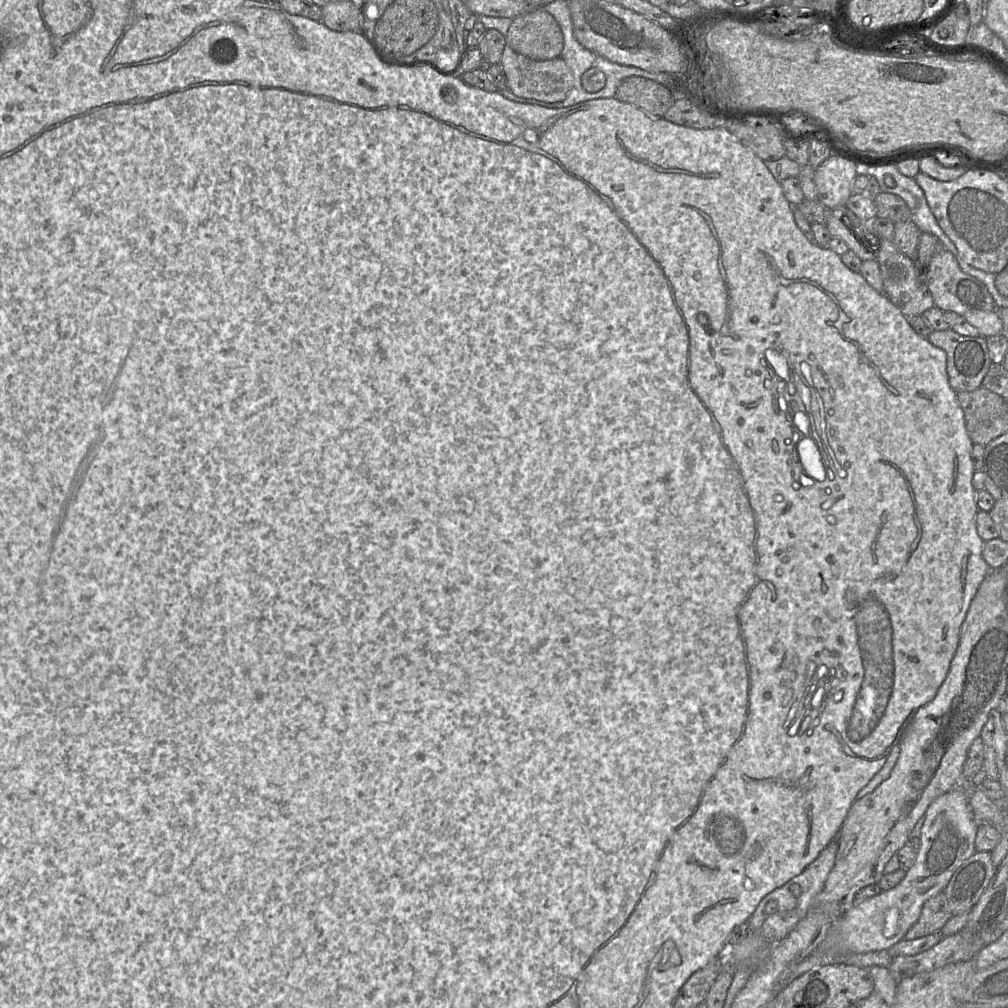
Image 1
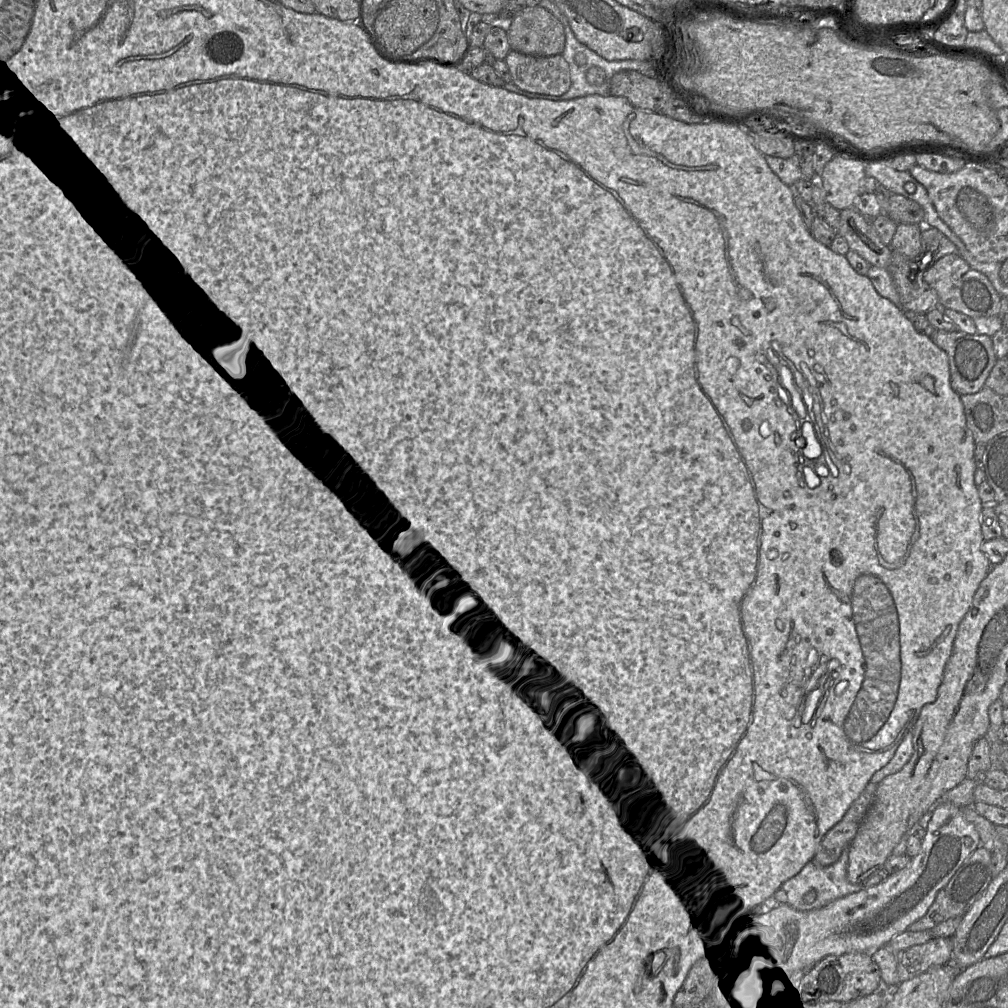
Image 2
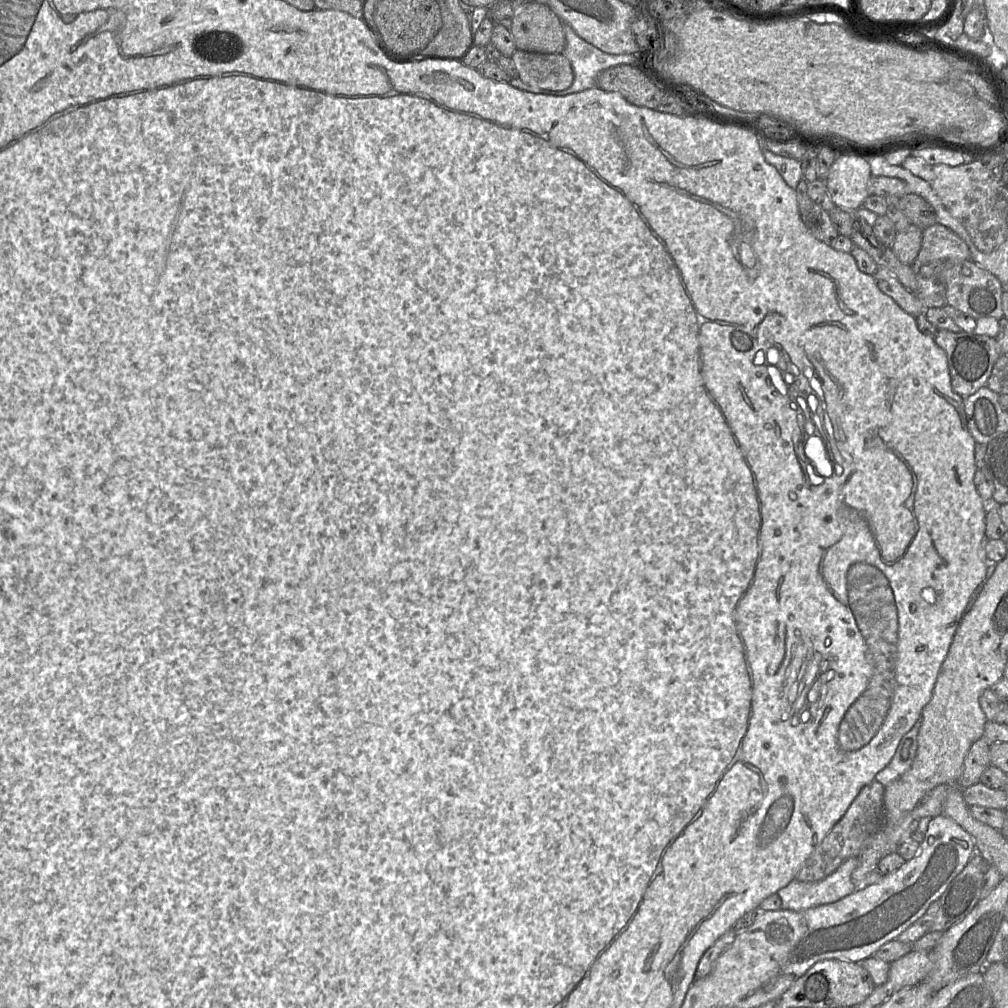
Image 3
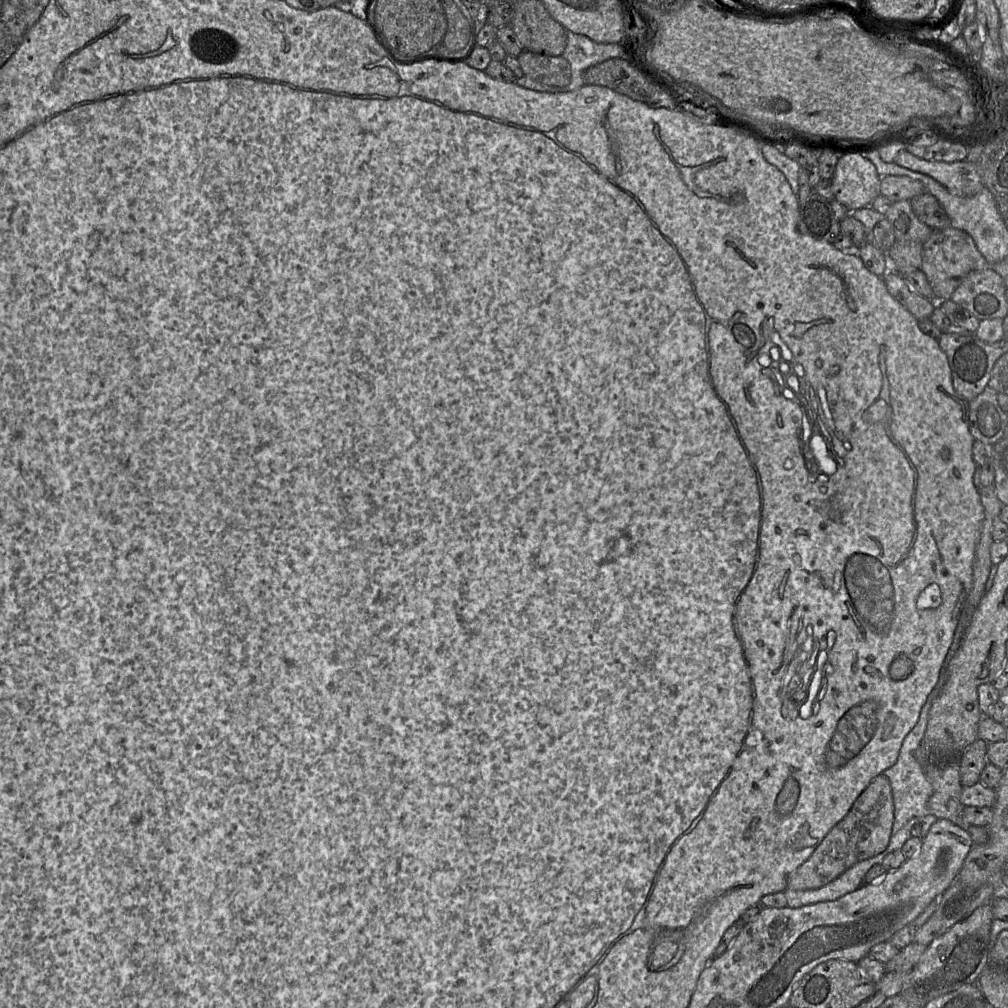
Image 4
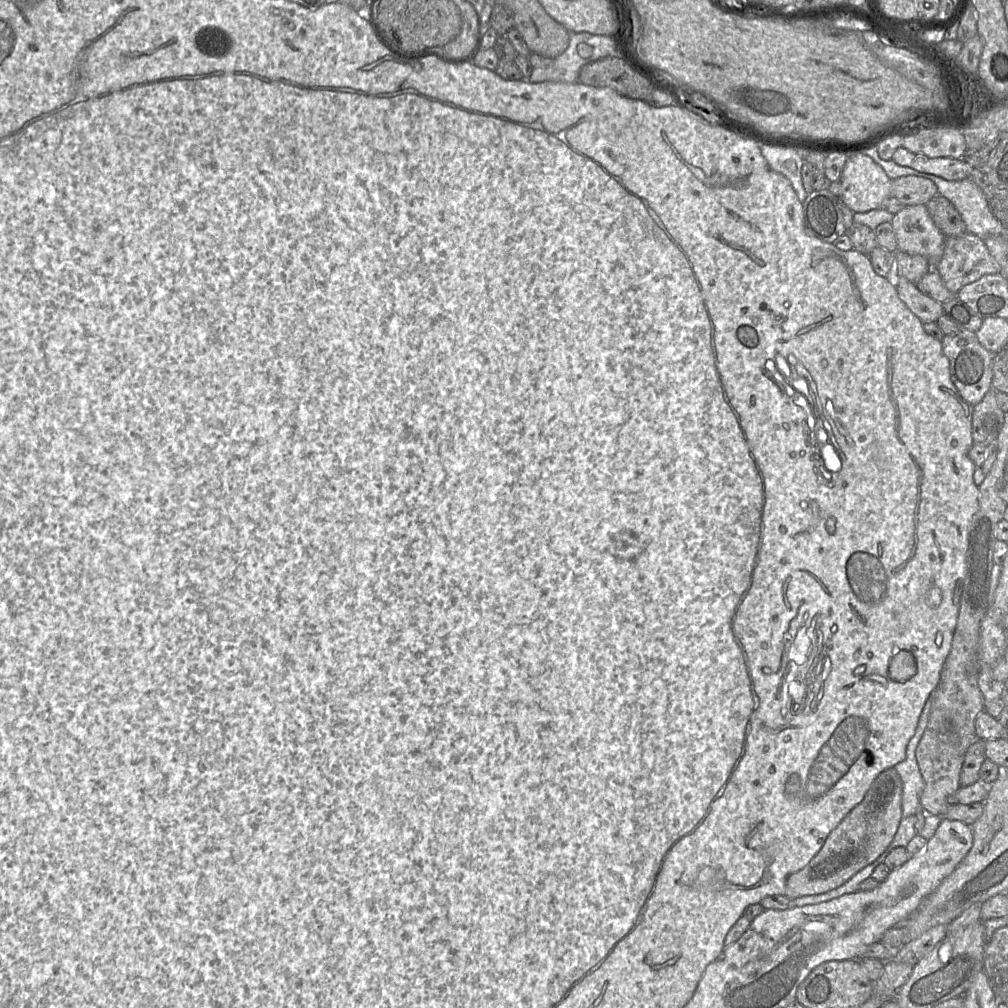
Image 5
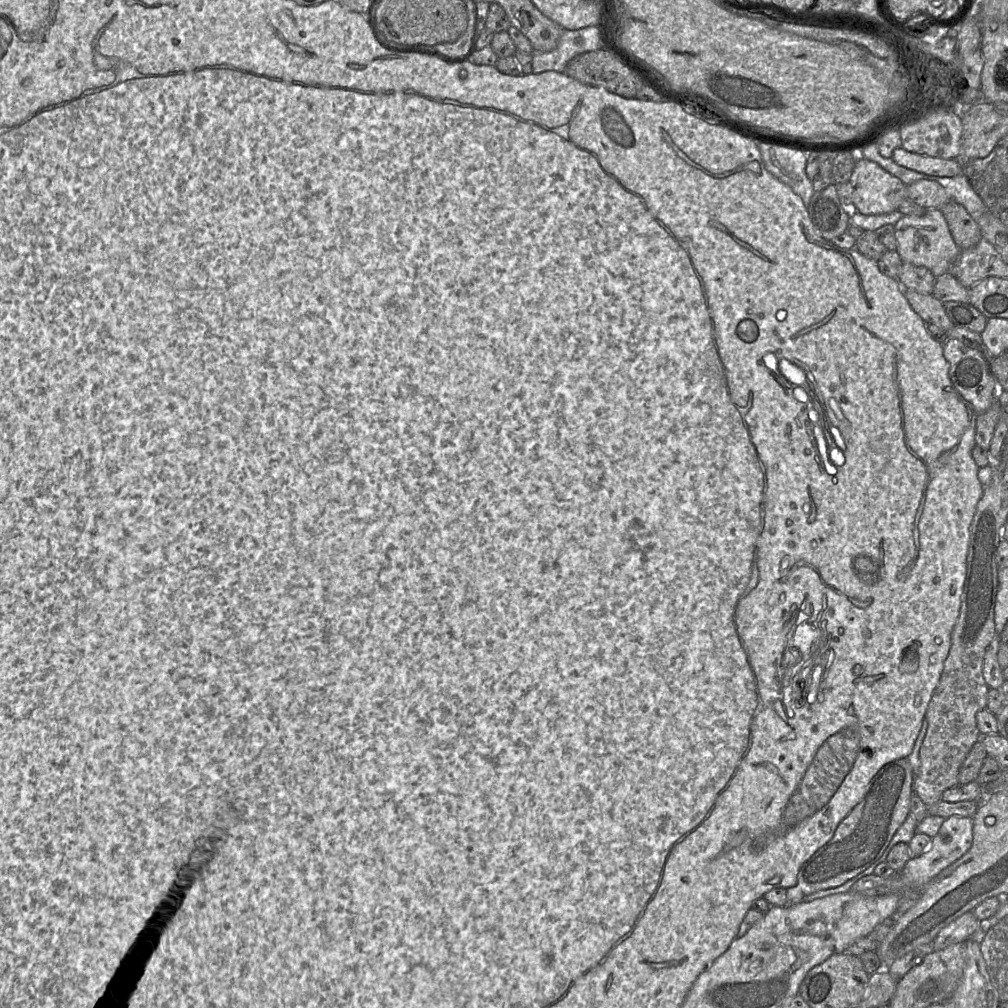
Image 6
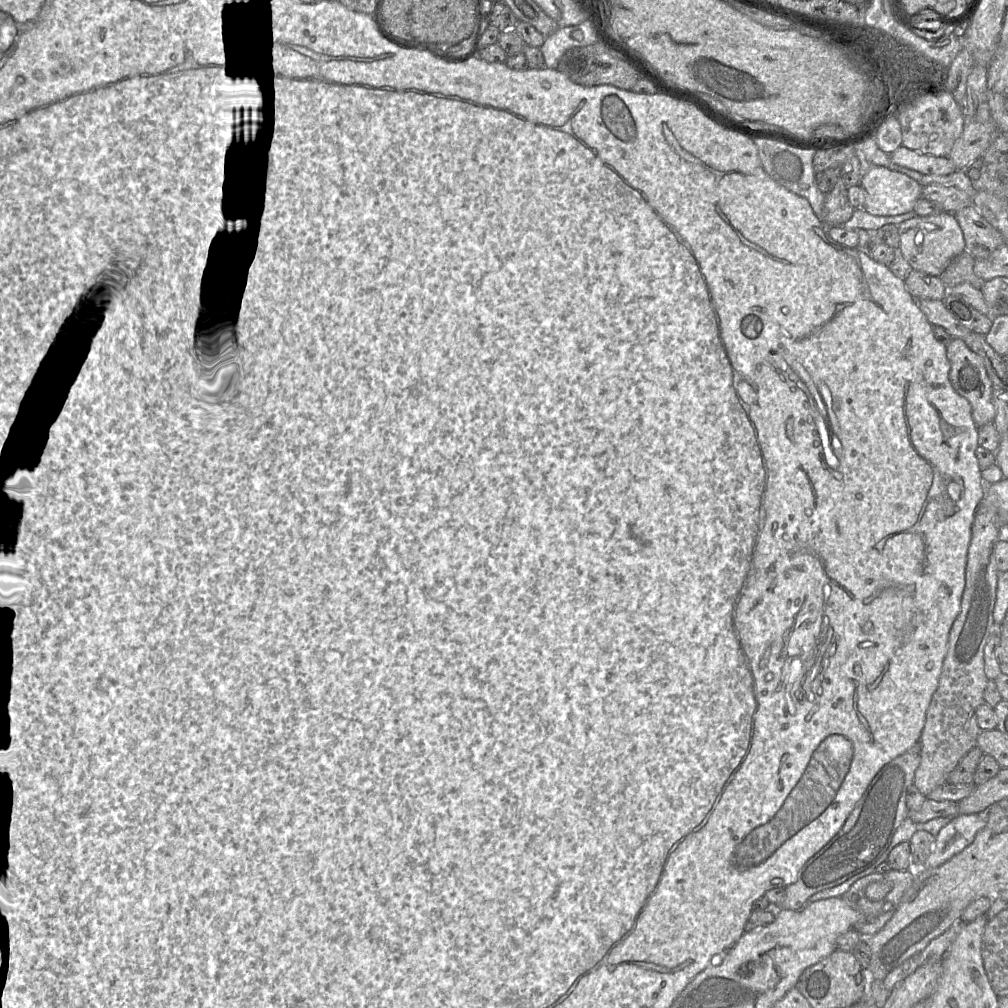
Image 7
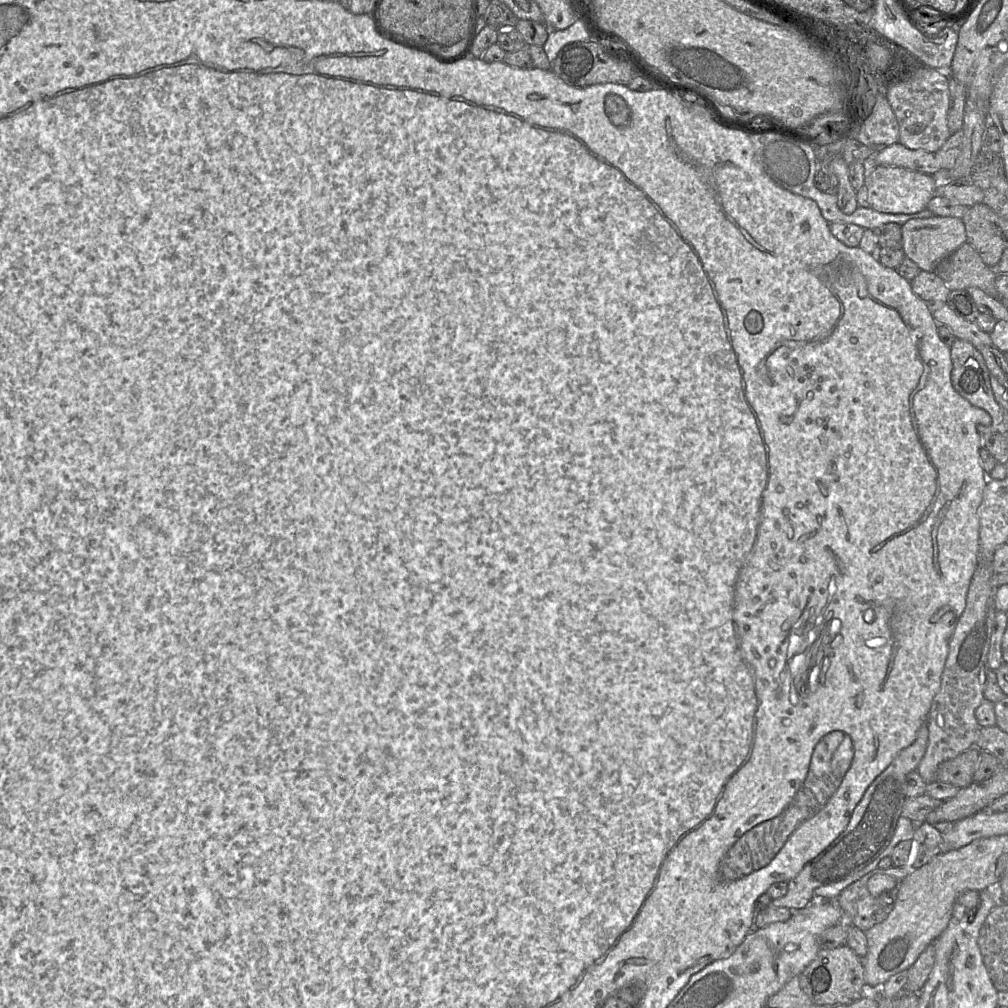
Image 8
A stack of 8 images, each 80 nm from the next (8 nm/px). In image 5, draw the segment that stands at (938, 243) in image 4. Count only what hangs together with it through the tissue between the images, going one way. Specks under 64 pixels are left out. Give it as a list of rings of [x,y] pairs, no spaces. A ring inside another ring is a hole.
[[[969,232],[946,237],[942,257],[933,269],[939,273],[946,288],[955,294],[985,275],[1000,273],[1000,266],[985,242]]]

